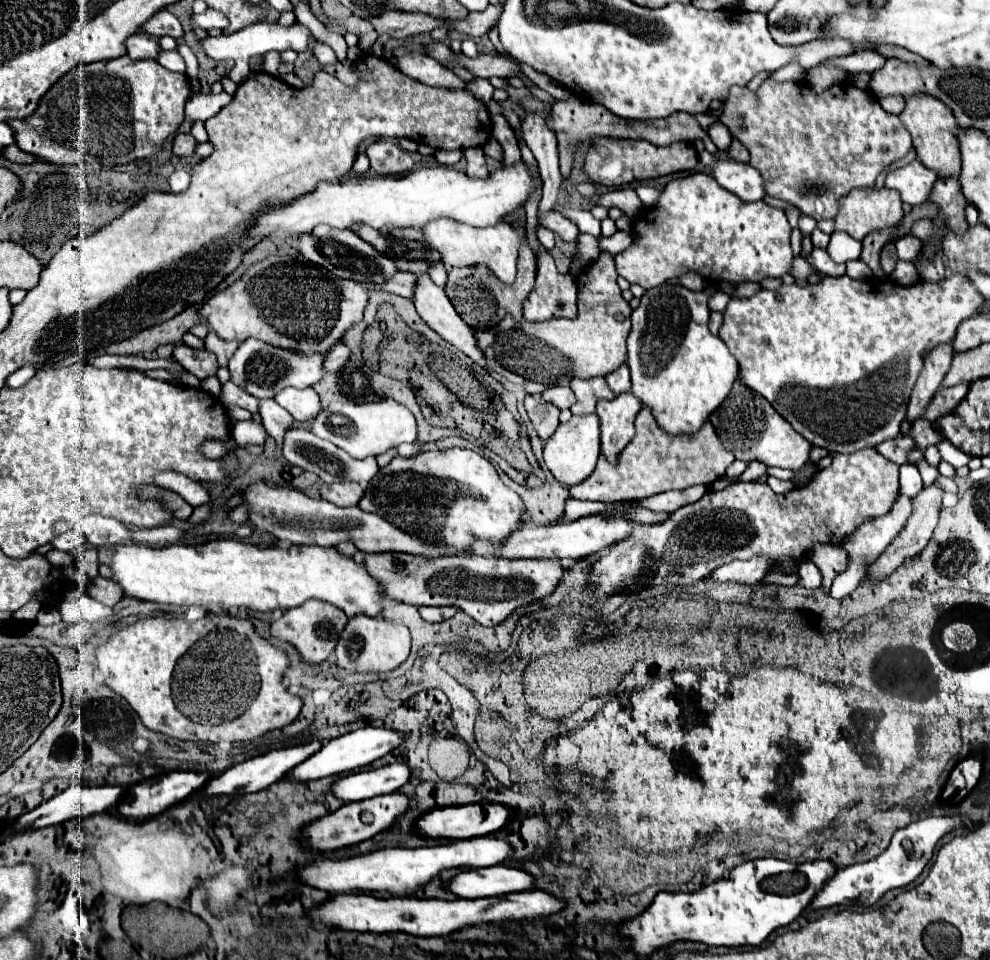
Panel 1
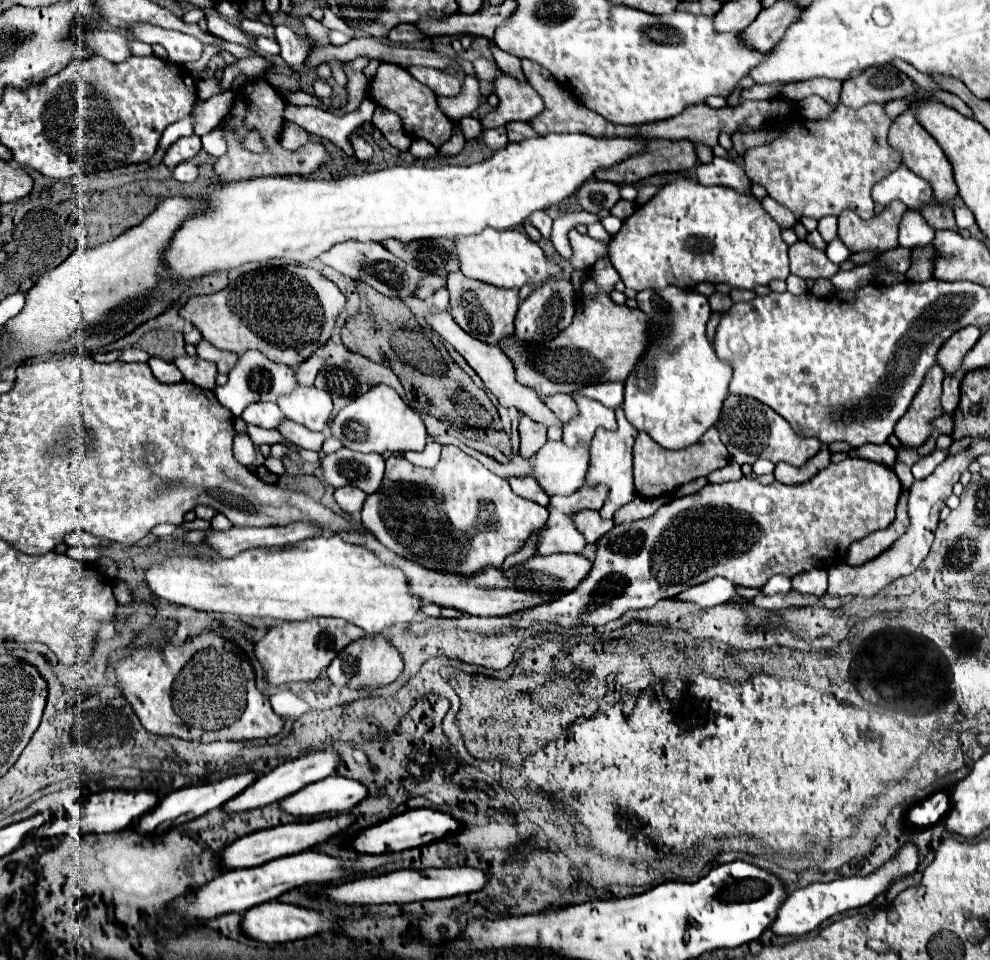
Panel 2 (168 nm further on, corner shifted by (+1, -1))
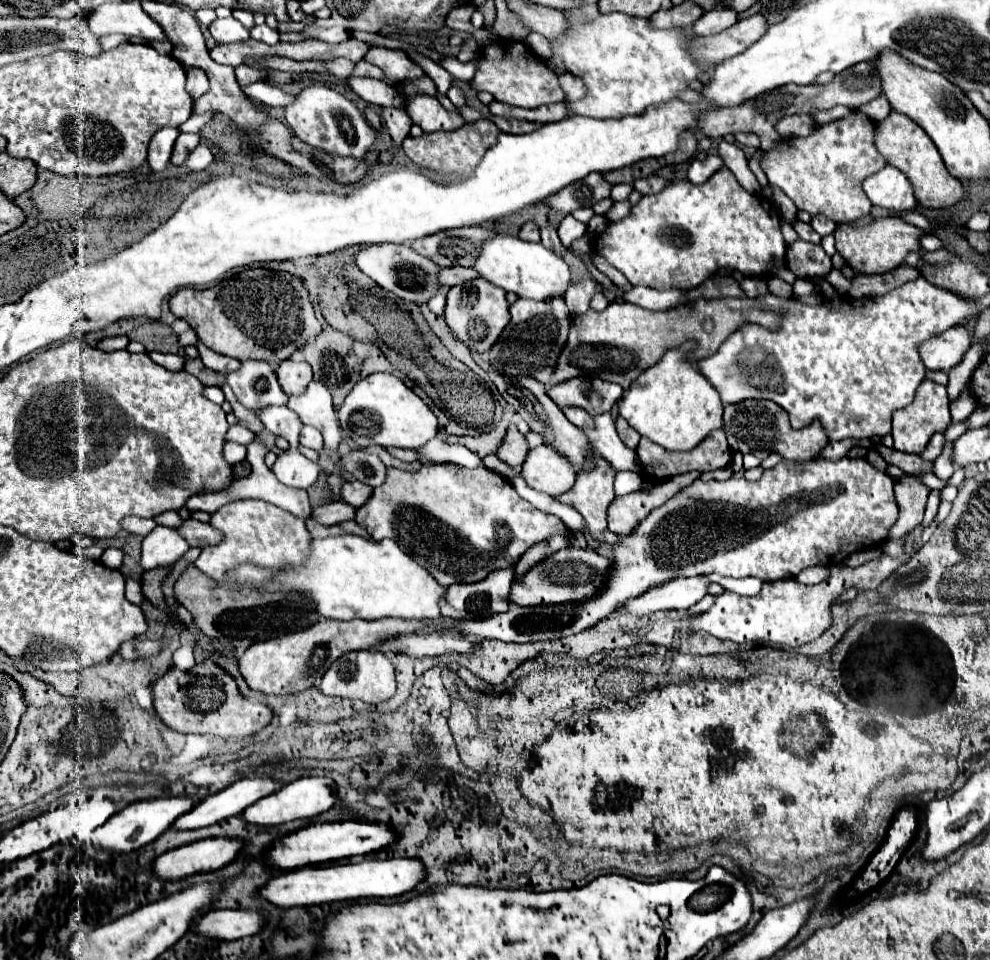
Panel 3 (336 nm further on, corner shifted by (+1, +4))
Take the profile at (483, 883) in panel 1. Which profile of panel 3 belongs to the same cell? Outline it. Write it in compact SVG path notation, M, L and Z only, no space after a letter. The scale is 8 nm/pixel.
M365 859L361 863L349 863L349 865L303 867L289 873L281 873L269 879L259 889L257 895L277 907L319 905L319 903L349 901L349 899L361 899L361 897L395 897L411 891L423 877L425 877L423 865L417 859L387 859L387 861Z

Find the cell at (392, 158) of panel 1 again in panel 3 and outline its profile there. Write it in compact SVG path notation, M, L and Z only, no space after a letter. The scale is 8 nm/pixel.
M325 85L305 87L299 95L295 95L295 101L289 103L283 111L285 111L285 123L291 127L293 135L299 141L331 157L363 159L363 155L375 143L375 131L365 121L363 113L345 95Z

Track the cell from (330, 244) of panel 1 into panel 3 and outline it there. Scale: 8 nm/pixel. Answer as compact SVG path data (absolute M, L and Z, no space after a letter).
M395 243L369 245L357 253L355 263L379 287L411 303L427 303L433 295L439 293L439 289L443 289L443 285L437 279L441 267L437 267L431 259L425 259L423 255L419 255L411 245L395 245Z

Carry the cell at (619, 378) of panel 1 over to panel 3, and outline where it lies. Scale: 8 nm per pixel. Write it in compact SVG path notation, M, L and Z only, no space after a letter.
M579 377L551 385L547 395L559 407L581 407L591 415L607 413L621 399L623 389L617 383L609 383L603 379L583 381Z

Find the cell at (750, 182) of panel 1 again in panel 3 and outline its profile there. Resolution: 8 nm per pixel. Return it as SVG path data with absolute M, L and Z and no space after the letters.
M709 155L705 157L703 161L699 159L693 159L691 165L689 165L689 171L687 171L687 179L695 185L701 185L705 183L715 171L719 171L723 167L723 159L717 157L717 155Z

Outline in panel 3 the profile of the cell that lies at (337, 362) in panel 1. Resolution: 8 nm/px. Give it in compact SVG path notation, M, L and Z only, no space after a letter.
M285 359L281 365L277 365L275 375L277 375L277 381L279 381L281 389L289 397L291 395L301 395L305 391L305 387L311 383L311 367L305 361L293 363L293 361Z

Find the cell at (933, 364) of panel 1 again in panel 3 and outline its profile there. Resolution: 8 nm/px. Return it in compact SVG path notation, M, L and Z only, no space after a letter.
M925 379L921 383L921 387L917 389L915 401L909 407L897 409L893 413L893 449L901 451L901 453L921 453L925 449L925 445L929 443L931 435L937 431L947 431L947 427L951 425L951 415L949 415L949 397L947 397L947 389L939 383L933 383L929 379Z

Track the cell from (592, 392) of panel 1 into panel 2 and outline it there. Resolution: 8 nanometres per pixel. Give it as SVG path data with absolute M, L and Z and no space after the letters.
M573 394L573 398L579 406L579 414L575 418L571 418L563 428L563 442L565 444L573 446L579 440L591 442L591 438L599 426L609 428L609 430L617 428L615 414L611 408L605 408L601 402L581 396L581 394Z

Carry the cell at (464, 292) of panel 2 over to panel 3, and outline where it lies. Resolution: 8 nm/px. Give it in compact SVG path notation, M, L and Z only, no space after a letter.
M481 277L455 285L447 293L445 321L455 339L463 341L469 349L477 353L485 353L509 323L509 303L505 299L505 291Z

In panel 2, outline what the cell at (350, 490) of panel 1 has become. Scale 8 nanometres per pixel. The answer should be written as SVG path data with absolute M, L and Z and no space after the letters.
M345 486L345 488L335 490L335 500L341 506L341 510L347 512L347 514L361 510L365 498L367 498L367 494L361 492L359 488L353 488L353 486Z

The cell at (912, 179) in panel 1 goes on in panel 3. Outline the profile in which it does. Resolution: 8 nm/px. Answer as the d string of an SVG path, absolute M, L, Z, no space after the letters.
M885 165L881 171L867 177L863 181L863 191L867 193L869 201L875 207L881 207L893 213L911 211L917 207L909 179L905 179L905 175L891 165Z

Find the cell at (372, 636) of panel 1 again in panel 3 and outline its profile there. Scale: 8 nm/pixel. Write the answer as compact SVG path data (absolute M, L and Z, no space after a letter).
M351 651L337 659L329 671L323 675L321 693L329 697L343 697L343 699L359 699L365 703L381 703L393 697L395 693L395 669L387 655L369 653L369 651Z

